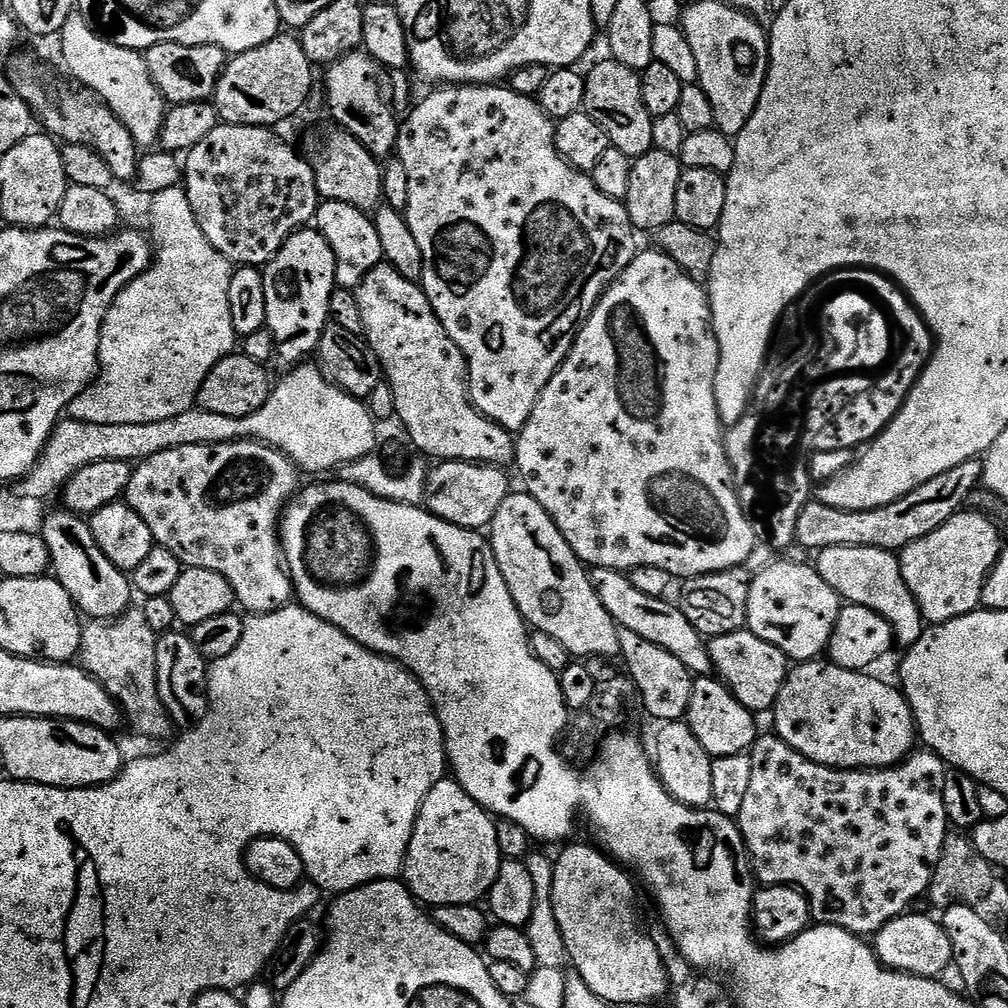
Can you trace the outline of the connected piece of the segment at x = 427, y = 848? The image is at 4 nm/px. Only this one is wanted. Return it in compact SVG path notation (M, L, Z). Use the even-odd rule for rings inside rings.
M445 778L438 781L434 790L430 790L430 794L426 794L422 802L414 834L410 838L410 846L404 859L402 880L408 885L408 891L424 906L476 904L483 901L494 886L494 878L498 878L501 863L496 820L482 805L474 802L470 794L466 794L466 790L462 790L462 786L456 783L455 779Z

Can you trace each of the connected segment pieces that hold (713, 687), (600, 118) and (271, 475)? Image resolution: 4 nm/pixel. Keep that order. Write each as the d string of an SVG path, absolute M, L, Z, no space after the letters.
M712 676L693 679L686 723L690 726L690 730L694 730L694 738L702 742L704 749L713 758L748 752L758 735L756 720L757 717L753 712L742 706L738 698L734 698L734 694L723 680Z
M605 58L601 64L593 66L586 72L584 82L586 98L583 111L588 113L602 130L606 130L609 145L622 154L638 157L652 151L652 121L654 117L646 110L646 102L642 102L642 86L640 77L634 70L622 66L618 61Z
M231 440L230 442L222 442L221 444L199 444L198 446L178 446L170 450L162 450L162 454L154 454L150 458L139 461L133 467L132 477L128 483L128 491L126 493L126 503L138 514L138 518L142 518L142 522L146 522L146 526L150 526L150 534L153 541L159 547L170 550L174 554L174 558L180 560L184 568L197 568L198 570L214 570L214 574L222 574L222 578L226 578L226 582L230 582L232 592L236 595L239 607L245 608L245 613L259 614L261 612L273 612L279 608L286 608L294 600L294 589L292 586L292 578L288 574L286 561L282 555L280 540L278 537L278 525L281 515L288 506L289 500L296 495L301 487L301 473L298 471L292 459L283 456L277 448L270 448L266 444L261 444L258 440Z

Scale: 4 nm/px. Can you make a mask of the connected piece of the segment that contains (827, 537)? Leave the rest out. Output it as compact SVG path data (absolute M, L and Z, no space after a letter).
M979 459L967 460L938 474L910 494L874 510L838 510L820 500L811 499L798 516L796 544L805 550L830 546L866 546L899 553L901 548L938 530L938 526L945 524L949 516L961 511L965 507L964 499L975 490L976 484L978 488L983 474L984 466Z

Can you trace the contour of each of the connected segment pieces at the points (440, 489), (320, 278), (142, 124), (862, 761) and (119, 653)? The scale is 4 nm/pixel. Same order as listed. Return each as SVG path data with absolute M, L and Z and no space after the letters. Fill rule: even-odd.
M445 460L435 465L425 478L423 507L461 530L484 530L498 514L498 506L510 495L508 476L503 467L474 464L470 460Z
M315 227L302 228L284 243L282 250L278 250L269 264L263 265L262 271L266 290L266 327L276 339L275 359L288 364L284 366L299 365L311 357L308 356L311 352L313 355L319 349L322 334L330 323L331 296L338 287L334 250L330 250L330 242L326 242L324 235Z
M79 14L69 16L66 26L58 34L59 40L64 64L68 67L67 75L104 101L104 105L120 119L122 126L130 130L137 146L144 150L151 149L160 138L166 101L158 86L154 86L154 78L150 78L143 55L133 48L114 46L99 36Z
M824 658L797 663L789 671L776 699L775 735L782 737L806 758L827 768L890 768L905 760L918 744L918 729L912 717L912 708L899 687L891 688L886 681L868 675L872 674L846 670Z
M129 610L123 616L107 622L89 619L80 633L79 659L84 671L94 677L120 705L123 715L132 723L136 732L164 740L174 725L162 698L158 694L158 662L156 661L156 641L158 632L152 629L144 612Z

